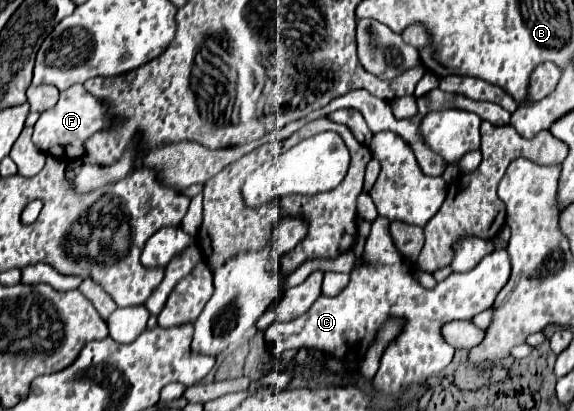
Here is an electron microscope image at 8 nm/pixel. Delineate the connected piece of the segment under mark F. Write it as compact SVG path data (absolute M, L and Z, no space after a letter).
M81 84L71 86L69 90L61 92L59 102L51 108L45 110L37 124L35 124L35 132L33 132L33 144L53 156L53 158L65 158L65 160L77 160L83 158L85 154L85 142L101 132L101 130L111 130L111 114L107 114L107 108L103 108L103 102L97 100L95 96L91 96Z

